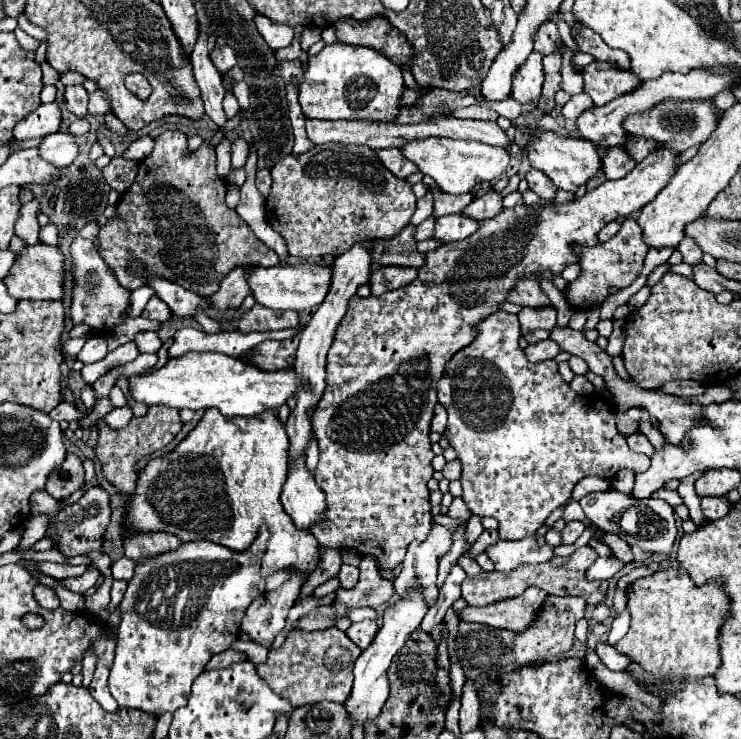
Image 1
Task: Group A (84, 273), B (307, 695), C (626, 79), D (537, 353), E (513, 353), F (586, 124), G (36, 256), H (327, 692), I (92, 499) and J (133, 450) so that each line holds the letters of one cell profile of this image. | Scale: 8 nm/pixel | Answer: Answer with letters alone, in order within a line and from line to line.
A
B H
C
D
E
F
G
I
J

